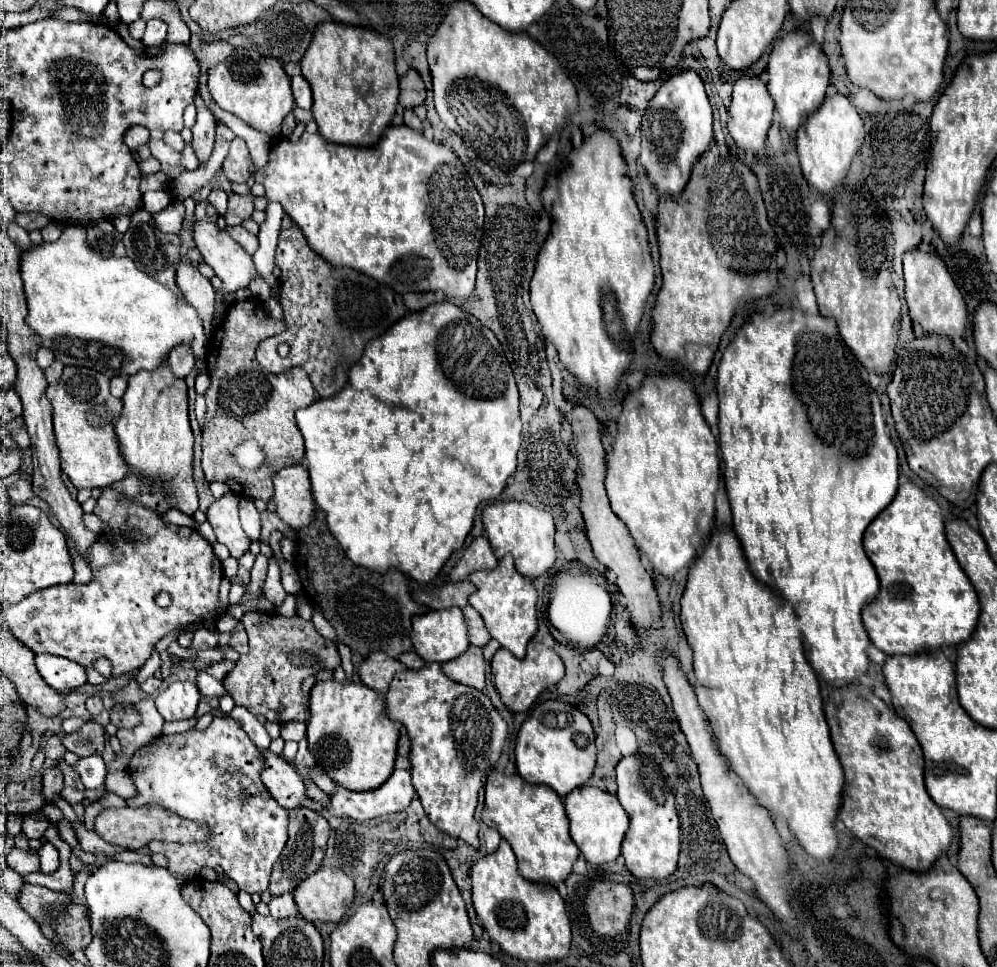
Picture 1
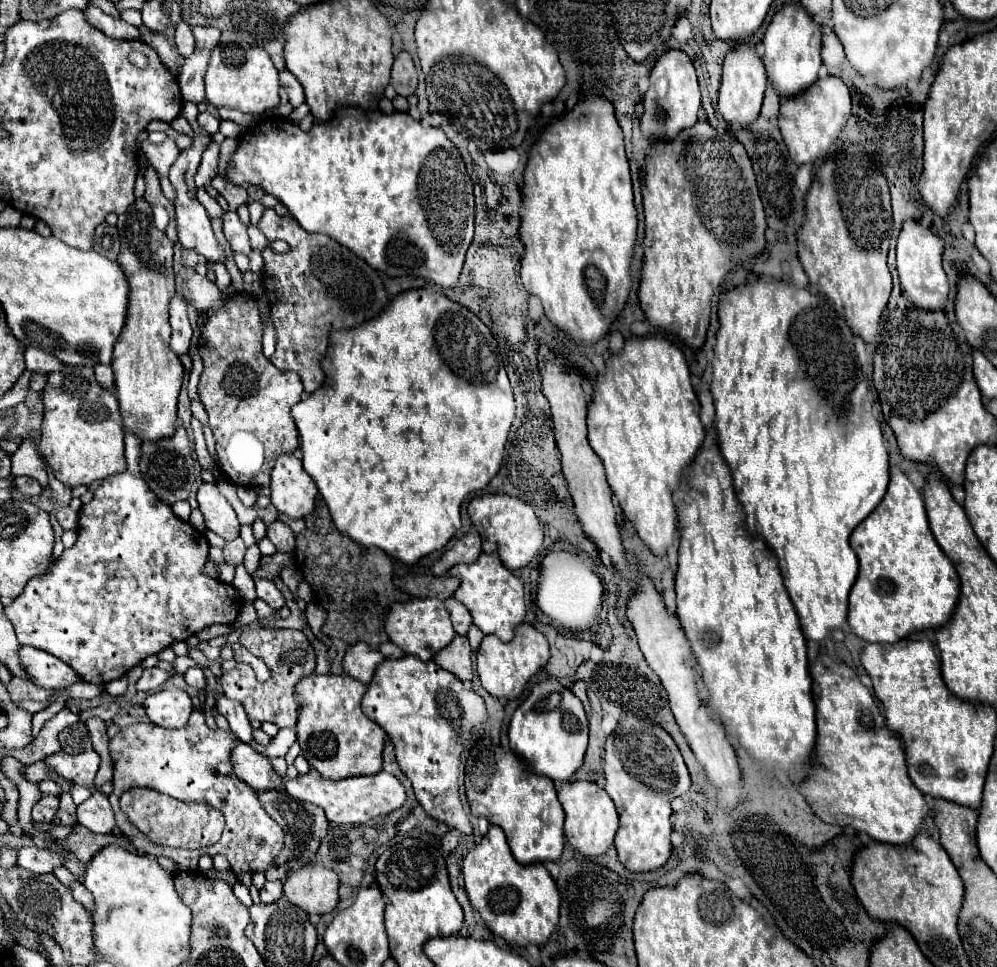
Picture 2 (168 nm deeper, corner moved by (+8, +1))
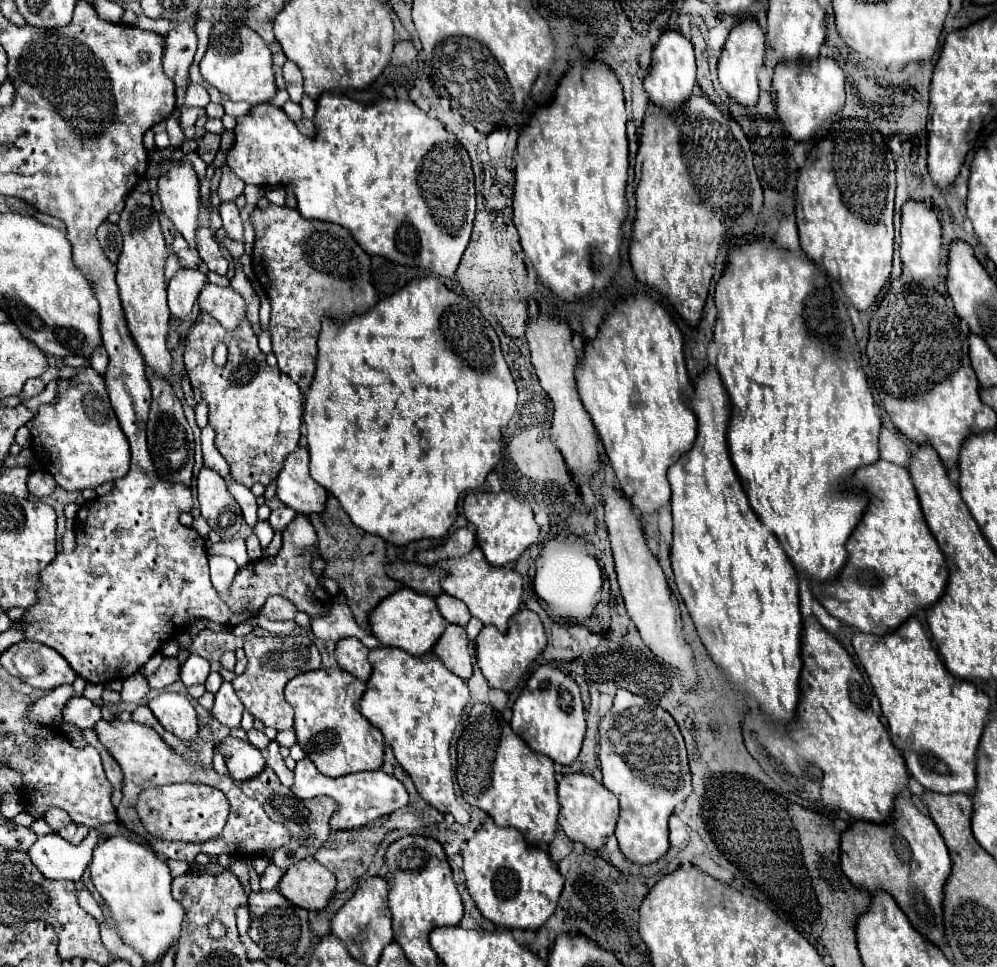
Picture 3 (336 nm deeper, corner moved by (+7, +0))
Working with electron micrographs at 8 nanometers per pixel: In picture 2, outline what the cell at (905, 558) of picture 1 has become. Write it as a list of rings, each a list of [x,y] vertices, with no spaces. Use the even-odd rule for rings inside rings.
[[[891,469],[891,481],[887,495],[883,501],[875,507],[875,511],[855,527],[851,535],[851,547],[857,553],[859,559],[859,575],[857,581],[849,593],[849,615],[847,623],[851,631],[865,639],[867,643],[899,643],[901,639],[925,631],[925,629],[939,629],[949,623],[951,615],[955,613],[961,583],[957,569],[949,561],[949,557],[941,551],[937,545],[931,529],[929,519],[925,513],[923,495],[915,489],[915,485],[909,481],[907,475],[903,475],[901,469]]]

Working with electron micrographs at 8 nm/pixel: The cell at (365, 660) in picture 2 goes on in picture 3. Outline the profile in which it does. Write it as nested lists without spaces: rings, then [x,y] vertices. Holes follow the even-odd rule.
[[[344,638],[336,644],[336,660],[340,668],[354,674],[362,682],[366,682],[372,674],[372,666],[368,662],[368,648],[356,638]]]

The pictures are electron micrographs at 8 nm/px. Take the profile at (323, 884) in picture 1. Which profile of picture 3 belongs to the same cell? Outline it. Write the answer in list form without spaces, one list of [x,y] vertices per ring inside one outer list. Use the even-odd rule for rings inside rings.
[[[306,858],[284,872],[278,888],[292,904],[300,908],[324,910],[334,894],[336,878],[318,860]]]

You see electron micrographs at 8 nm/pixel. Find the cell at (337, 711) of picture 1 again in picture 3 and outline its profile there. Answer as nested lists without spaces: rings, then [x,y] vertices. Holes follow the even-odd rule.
[[[318,668],[298,674],[286,684],[286,700],[294,708],[298,744],[324,776],[336,778],[352,772],[378,770],[382,766],[384,738],[380,730],[372,728],[372,724],[354,708],[364,690],[366,684],[342,668]]]

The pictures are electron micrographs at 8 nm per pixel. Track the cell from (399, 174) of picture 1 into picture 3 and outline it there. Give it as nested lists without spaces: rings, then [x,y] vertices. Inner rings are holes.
[[[324,92],[318,98],[314,138],[302,136],[282,108],[256,104],[246,116],[236,118],[234,134],[234,148],[228,152],[226,164],[246,184],[292,186],[304,218],[324,218],[352,230],[352,236],[368,254],[384,256],[404,266],[426,268],[438,276],[454,276],[474,220],[470,156],[440,120],[424,114],[412,100],[380,98],[372,104],[360,104],[348,96]]]

